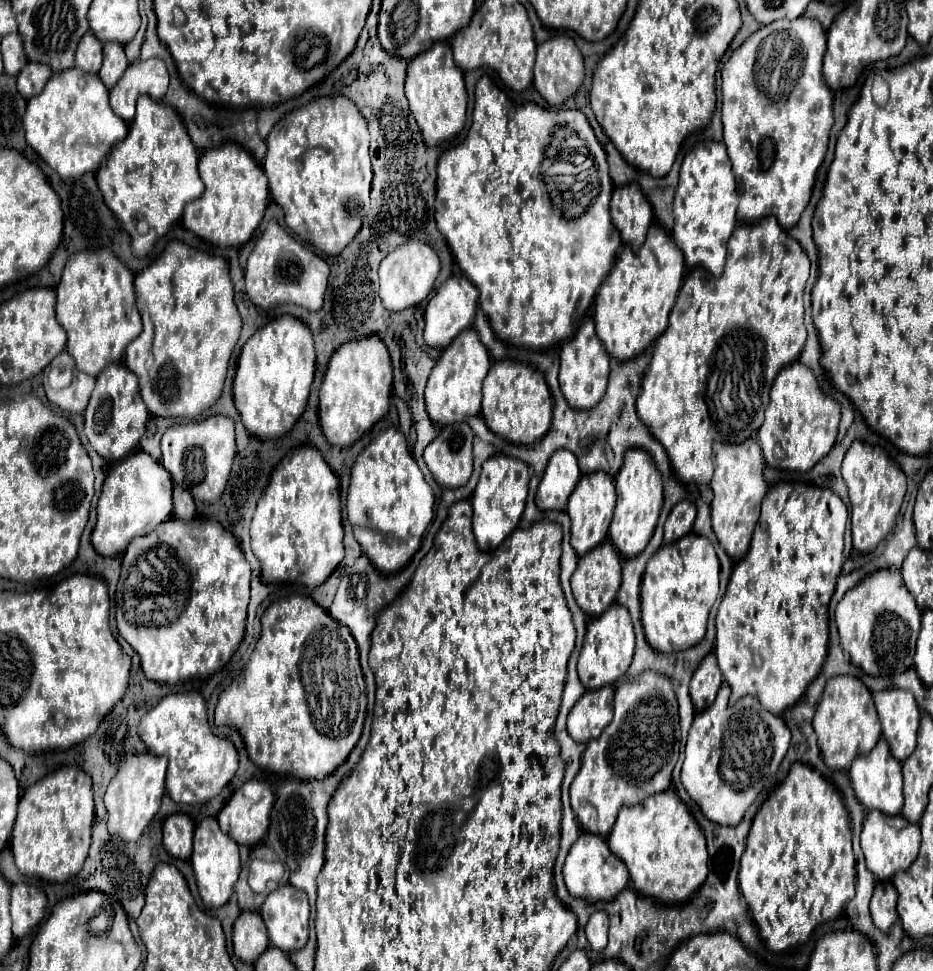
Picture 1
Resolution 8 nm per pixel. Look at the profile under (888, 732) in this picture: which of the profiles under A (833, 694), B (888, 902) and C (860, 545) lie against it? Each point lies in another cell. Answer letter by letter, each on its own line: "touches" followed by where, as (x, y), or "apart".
A: touches (877, 715)
B: apart
C: apart

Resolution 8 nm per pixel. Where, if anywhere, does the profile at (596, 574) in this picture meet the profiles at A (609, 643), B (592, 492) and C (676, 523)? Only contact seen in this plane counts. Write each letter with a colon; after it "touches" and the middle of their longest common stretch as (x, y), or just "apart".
A: touches (603, 611)
B: touches (593, 547)
C: apart

